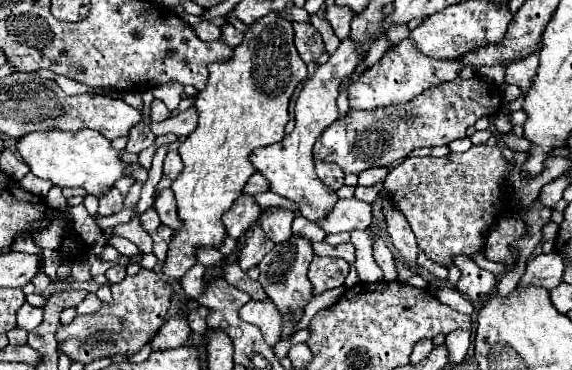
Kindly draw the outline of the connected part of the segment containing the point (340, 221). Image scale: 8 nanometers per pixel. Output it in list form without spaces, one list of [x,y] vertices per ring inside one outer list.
[[[352,197],[352,199],[338,199],[336,207],[318,225],[326,233],[340,233],[340,231],[368,229],[370,223],[372,223],[372,205]]]

